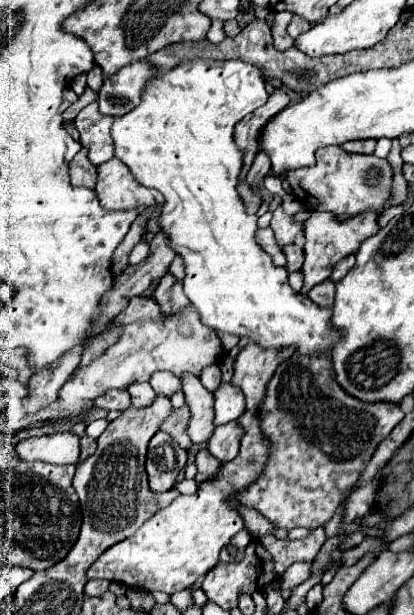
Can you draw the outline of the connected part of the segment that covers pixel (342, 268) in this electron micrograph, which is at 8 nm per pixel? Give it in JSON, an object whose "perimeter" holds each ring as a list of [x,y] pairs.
{"perimeter":[[[347,256],[345,260],[341,260],[341,262],[333,268],[333,274],[329,276],[329,280],[331,280],[331,282],[339,282],[339,280],[341,280],[349,270],[351,270],[351,266],[355,264],[353,260],[355,260],[355,256]]]}

